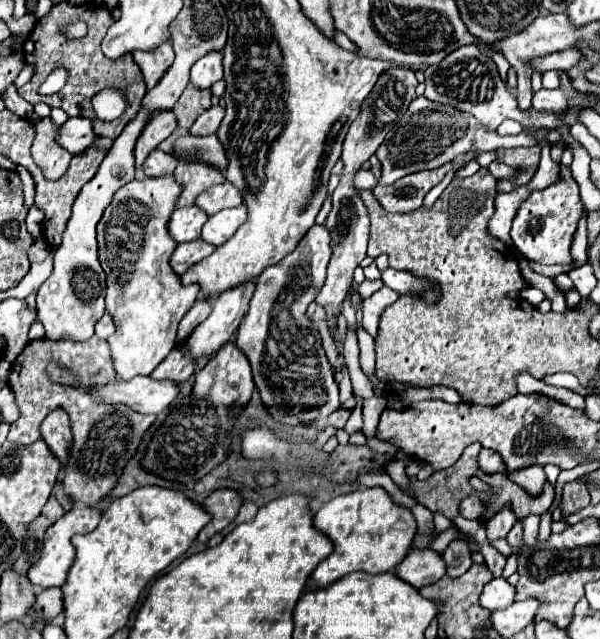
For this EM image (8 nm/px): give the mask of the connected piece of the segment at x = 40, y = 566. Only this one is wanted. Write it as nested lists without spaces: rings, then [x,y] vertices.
[[[74,505],[68,513],[64,513],[54,525],[48,527],[46,535],[44,535],[44,545],[42,545],[42,553],[40,559],[28,569],[28,581],[36,587],[36,591],[40,589],[48,589],[48,587],[60,587],[66,581],[66,571],[70,569],[70,563],[74,561],[74,547],[70,543],[70,539],[74,535],[84,535],[94,531],[94,527],[100,521],[100,511],[86,507],[86,505]]]

